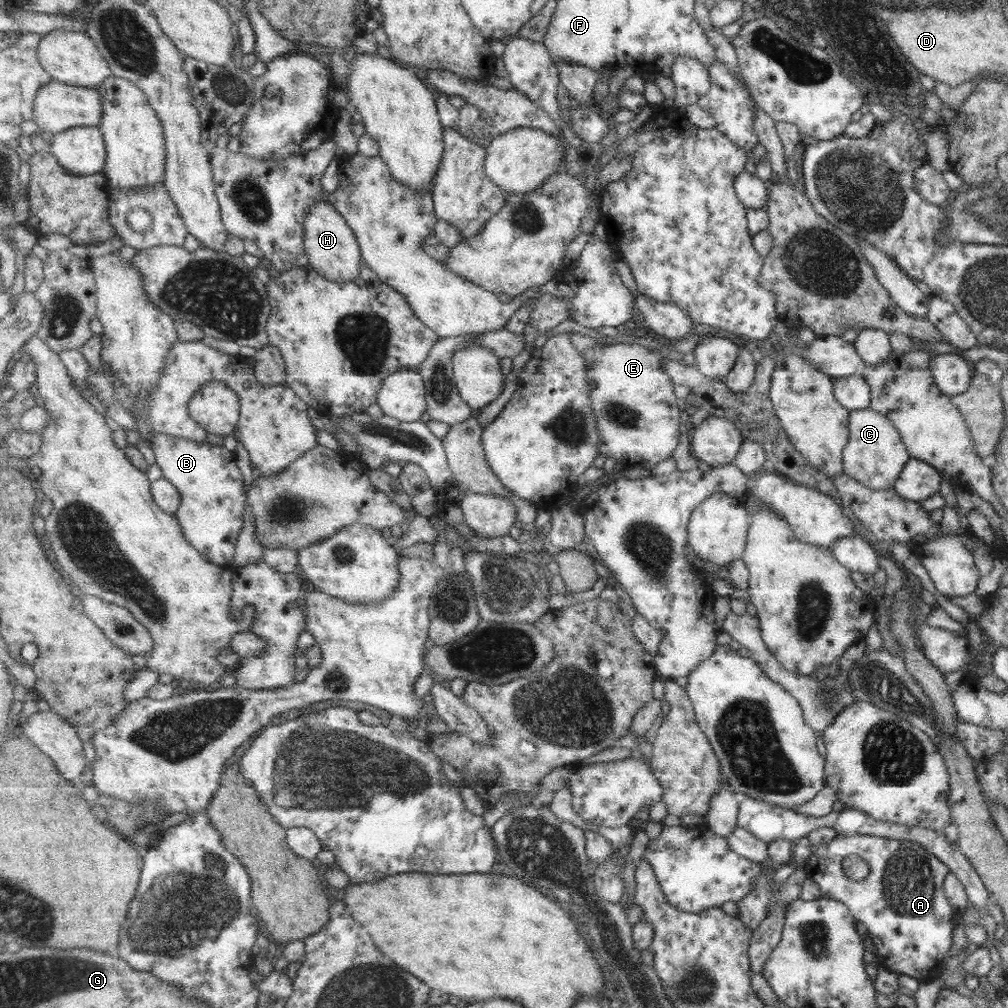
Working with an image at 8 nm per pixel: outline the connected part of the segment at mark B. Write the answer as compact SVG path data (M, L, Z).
M158 434L151 440L156 453L157 464L163 470L163 476L174 483L182 493L182 504L176 516L185 528L185 535L209 561L216 564L233 566L238 551L238 541L246 526L246 510L249 500L249 488L244 474L238 466L236 452L223 446L215 446L208 441L196 442L170 434Z

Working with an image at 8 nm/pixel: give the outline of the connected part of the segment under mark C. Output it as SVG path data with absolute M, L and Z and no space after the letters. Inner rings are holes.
M866 408L849 411L848 430L848 442L842 450L844 472L866 488L872 488L872 490L894 489L894 482L900 476L904 464L910 459L910 454L894 424L882 413Z

